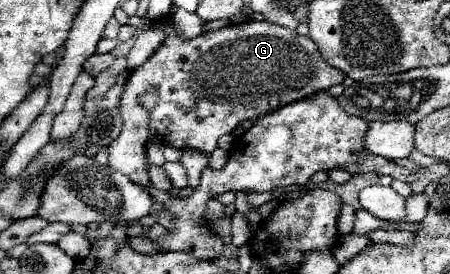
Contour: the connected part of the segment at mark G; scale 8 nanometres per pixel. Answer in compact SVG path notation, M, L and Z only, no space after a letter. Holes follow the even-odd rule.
M161 17L153 25L163 25L167 39L129 75L121 95L123 129L109 151L131 151L131 145L143 145L135 147L135 151L145 151L145 137L153 131L163 143L177 149L211 153L217 149L217 139L231 133L241 121L339 85L345 79L339 69L323 61L309 37L301 37L293 29L271 21L227 25L189 41L177 37L169 17ZM149 87L159 89L159 103L153 113L137 105L137 97Z

